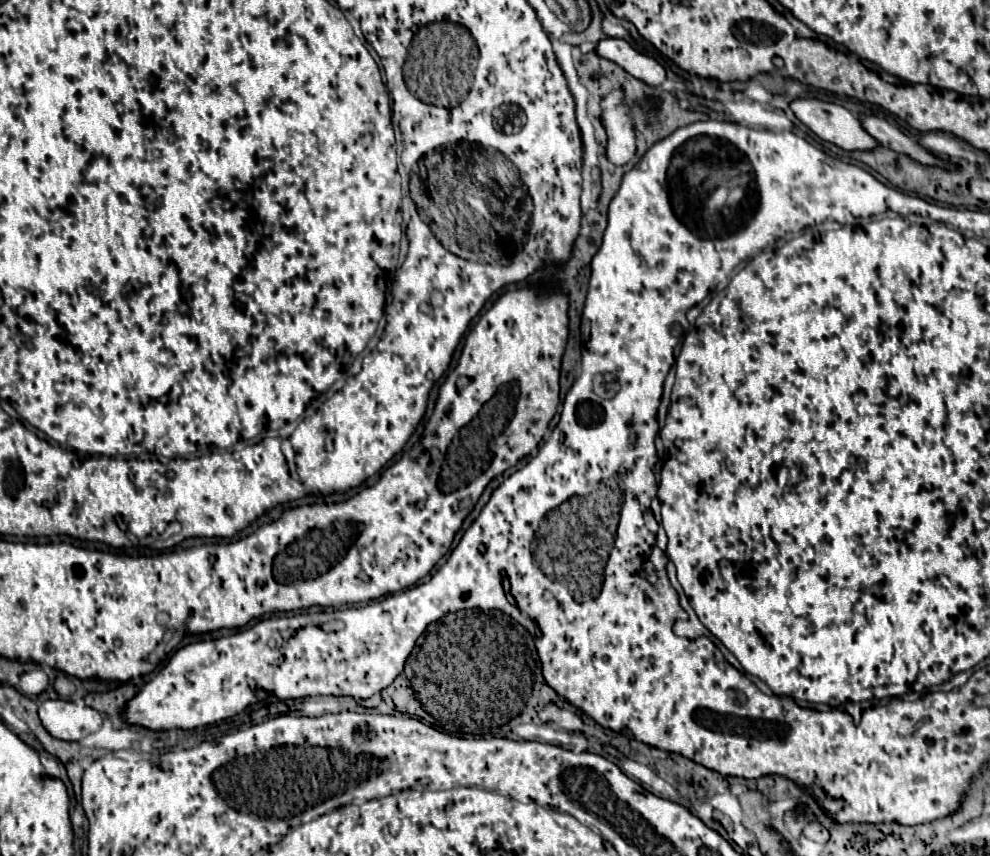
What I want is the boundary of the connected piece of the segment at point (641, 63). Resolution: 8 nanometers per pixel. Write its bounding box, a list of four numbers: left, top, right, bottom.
[595,38,665,86]

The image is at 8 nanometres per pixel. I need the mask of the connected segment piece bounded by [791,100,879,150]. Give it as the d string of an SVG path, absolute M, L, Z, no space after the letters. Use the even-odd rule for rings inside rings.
M795 100L791 102L791 110L821 140L843 150L873 150L879 146L863 124L843 106L821 100Z

